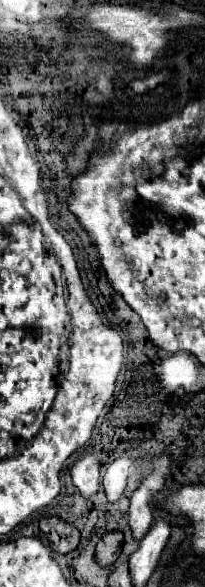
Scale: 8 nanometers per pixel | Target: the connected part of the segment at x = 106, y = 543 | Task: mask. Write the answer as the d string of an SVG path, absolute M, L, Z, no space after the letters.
M112 531L112 533L106 533L98 545L96 545L96 563L100 567L112 567L114 561L118 559L120 555L120 547L122 547L122 539L124 535L118 533L118 531Z

